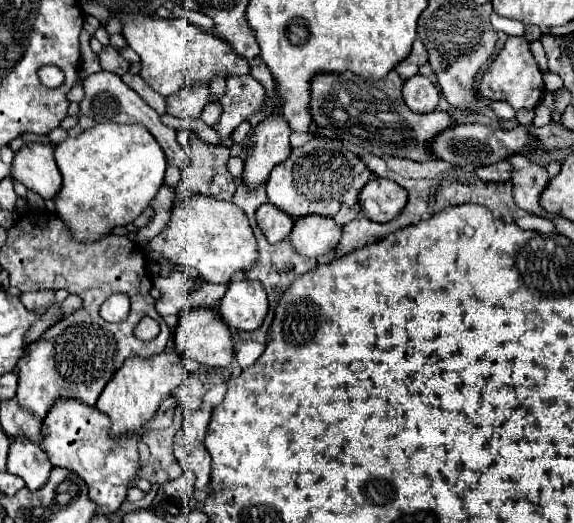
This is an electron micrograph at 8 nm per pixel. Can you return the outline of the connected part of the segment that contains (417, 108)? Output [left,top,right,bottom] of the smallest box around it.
[403,74,439,114]

